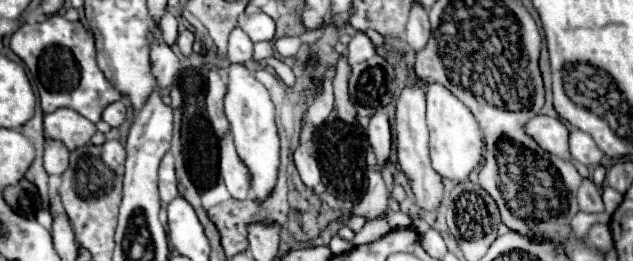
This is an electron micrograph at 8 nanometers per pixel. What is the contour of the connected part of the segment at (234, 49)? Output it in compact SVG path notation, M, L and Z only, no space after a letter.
M235 28L229 38L229 62L245 64L249 60L253 60L253 42L241 28Z

